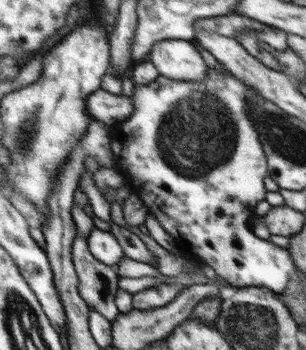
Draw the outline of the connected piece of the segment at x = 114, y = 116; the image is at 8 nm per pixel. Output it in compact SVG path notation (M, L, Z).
M101 88L87 97L87 109L93 119L114 128L116 124L130 117L135 107L130 96L119 96Z

